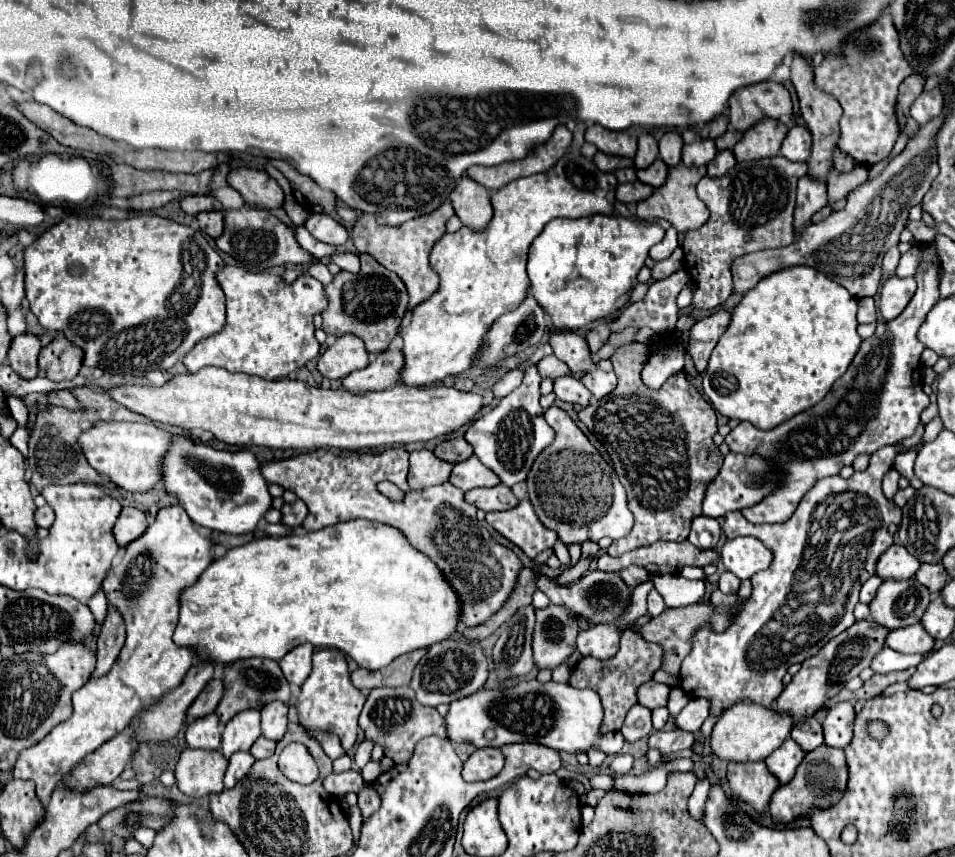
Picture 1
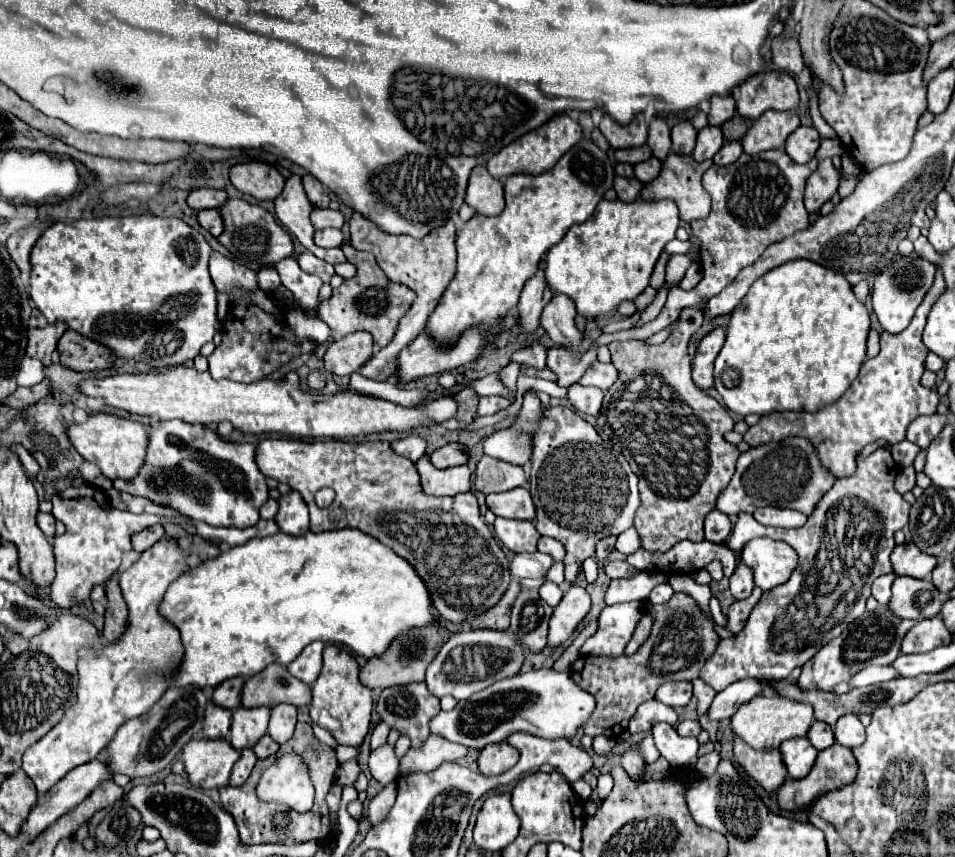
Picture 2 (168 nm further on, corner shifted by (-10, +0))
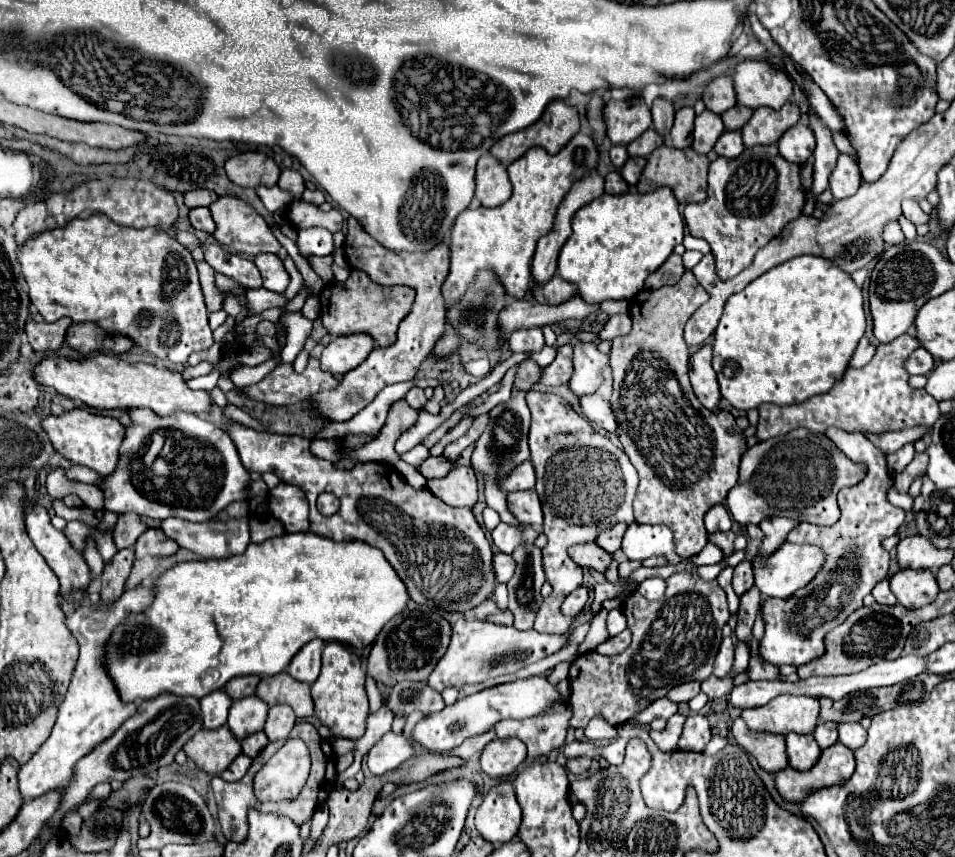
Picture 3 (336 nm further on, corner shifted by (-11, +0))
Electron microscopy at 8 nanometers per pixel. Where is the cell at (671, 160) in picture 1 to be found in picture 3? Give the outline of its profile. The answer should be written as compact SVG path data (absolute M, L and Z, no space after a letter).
M681 108L677 110L675 114L675 124L671 128L671 134L669 134L669 140L675 148L687 148L691 146L693 142L693 136L691 136L691 130L693 130L693 120L695 120L695 112L693 108Z

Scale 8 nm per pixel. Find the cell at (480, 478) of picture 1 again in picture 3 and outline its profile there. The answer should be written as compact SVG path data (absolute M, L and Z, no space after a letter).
M531 460L523 462L521 466L517 466L517 468L511 472L511 476L505 480L503 486L505 486L509 492L535 488L535 468L533 468Z

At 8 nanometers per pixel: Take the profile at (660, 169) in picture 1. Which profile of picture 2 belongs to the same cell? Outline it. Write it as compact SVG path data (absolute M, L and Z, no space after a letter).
M650 158L650 160L646 160L646 162L636 164L636 166L634 166L634 174L636 174L636 178L638 178L640 182L648 184L648 182L652 182L652 180L658 178L660 168L662 168L662 162L660 162L658 158Z

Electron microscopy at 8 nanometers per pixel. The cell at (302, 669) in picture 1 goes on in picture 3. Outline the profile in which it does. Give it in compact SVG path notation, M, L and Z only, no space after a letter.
M315 638L311 640L311 644L305 644L297 654L295 660L291 660L291 664L287 666L287 674L293 676L299 682L307 682L313 684L319 676L321 670L321 652L323 652L325 642Z

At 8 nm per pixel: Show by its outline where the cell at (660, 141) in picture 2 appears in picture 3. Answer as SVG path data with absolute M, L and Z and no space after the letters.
M657 98L651 106L651 114L653 114L653 128L661 136L667 136L671 126L673 126L673 116L675 116L673 102L665 100L665 98Z

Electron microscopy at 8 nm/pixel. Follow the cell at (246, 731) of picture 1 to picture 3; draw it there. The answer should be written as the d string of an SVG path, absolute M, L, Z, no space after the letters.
M247 696L243 700L235 700L229 708L227 726L235 734L237 740L243 740L245 736L259 732L267 720L269 706L259 700L257 696Z

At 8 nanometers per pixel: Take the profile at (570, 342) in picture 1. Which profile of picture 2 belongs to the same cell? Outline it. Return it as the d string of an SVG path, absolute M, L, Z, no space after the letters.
M554 294L550 304L542 312L542 328L548 332L556 346L582 354L580 352L582 332L576 328L574 318L576 318L574 302L568 300L568 296Z

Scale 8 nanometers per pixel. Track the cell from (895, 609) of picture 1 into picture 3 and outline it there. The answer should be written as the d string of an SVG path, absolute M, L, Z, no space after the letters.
M899 570L889 578L891 592L905 608L921 608L931 604L937 594L937 580L933 570Z

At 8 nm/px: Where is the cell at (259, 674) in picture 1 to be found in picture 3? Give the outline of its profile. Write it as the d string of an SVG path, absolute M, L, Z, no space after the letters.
M279 672L279 676L265 676L257 686L257 696L269 706L289 704L299 718L313 716L313 698L309 684L291 678L287 672Z

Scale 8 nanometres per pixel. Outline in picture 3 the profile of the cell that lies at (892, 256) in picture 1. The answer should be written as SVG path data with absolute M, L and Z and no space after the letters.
M905 200L905 202L903 202L903 214L905 214L905 218L909 218L915 226L917 226L917 224L927 224L927 222L931 222L931 216L925 214L915 200Z

